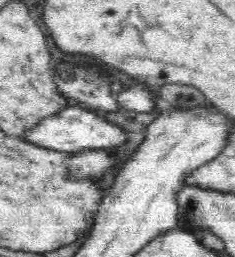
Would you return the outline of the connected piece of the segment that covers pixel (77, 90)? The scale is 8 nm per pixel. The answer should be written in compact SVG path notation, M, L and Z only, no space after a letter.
M61 65L55 73L57 93L65 98L77 99L82 108L105 113L121 113L122 107L117 103L116 91L107 85L107 77L92 73L85 67L67 67Z

